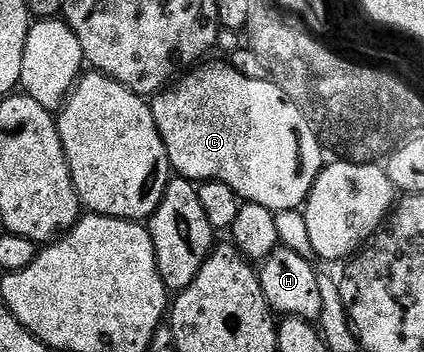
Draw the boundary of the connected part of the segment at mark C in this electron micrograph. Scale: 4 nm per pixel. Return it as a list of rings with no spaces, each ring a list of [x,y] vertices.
[[[229,61],[209,62],[195,65],[189,72],[183,73],[181,77],[171,82],[169,86],[153,95],[152,101],[150,102],[150,111],[156,120],[156,128],[164,140],[164,148],[168,152],[171,171],[175,175],[190,179],[195,184],[201,184],[203,182],[223,182],[224,184],[228,184],[228,188],[232,188],[232,192],[238,194],[242,202],[260,204],[264,208],[275,212],[279,210],[297,210],[305,207],[306,198],[312,192],[314,181],[318,179],[319,174],[324,169],[324,161],[322,162],[324,149],[321,143],[318,142],[317,136],[310,126],[310,122],[301,116],[299,109],[296,108],[296,104],[286,98],[283,87],[277,81],[274,83],[266,78],[249,78],[248,76],[244,76]]]

